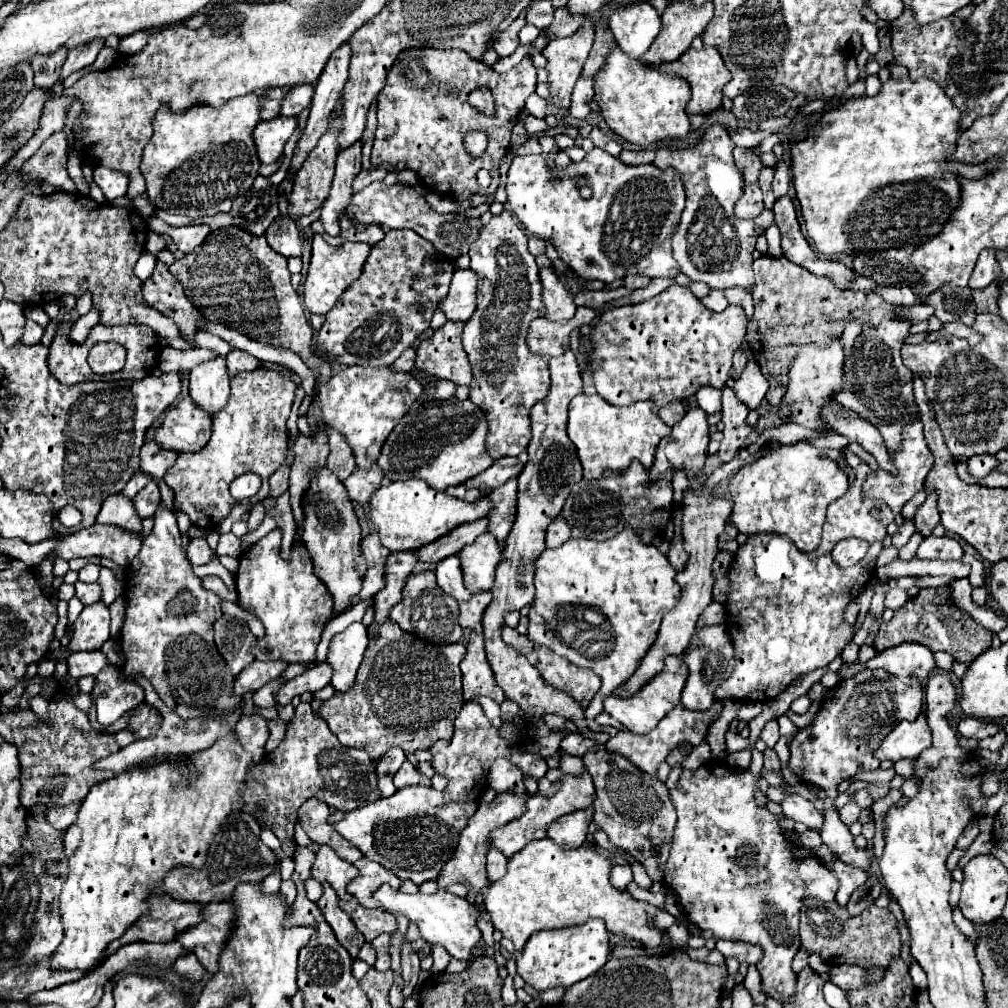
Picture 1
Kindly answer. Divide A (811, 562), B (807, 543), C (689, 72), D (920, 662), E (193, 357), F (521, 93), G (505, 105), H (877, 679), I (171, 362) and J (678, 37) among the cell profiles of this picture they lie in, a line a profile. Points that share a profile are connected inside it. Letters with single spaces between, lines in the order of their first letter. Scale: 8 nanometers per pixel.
A
B
C
D
E I
F G
H
J

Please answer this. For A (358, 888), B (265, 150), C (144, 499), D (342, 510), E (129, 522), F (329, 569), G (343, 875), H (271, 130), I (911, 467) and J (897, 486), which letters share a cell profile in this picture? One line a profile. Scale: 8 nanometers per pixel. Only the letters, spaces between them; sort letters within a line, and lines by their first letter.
A
B H
C
D F
E
G
I J

